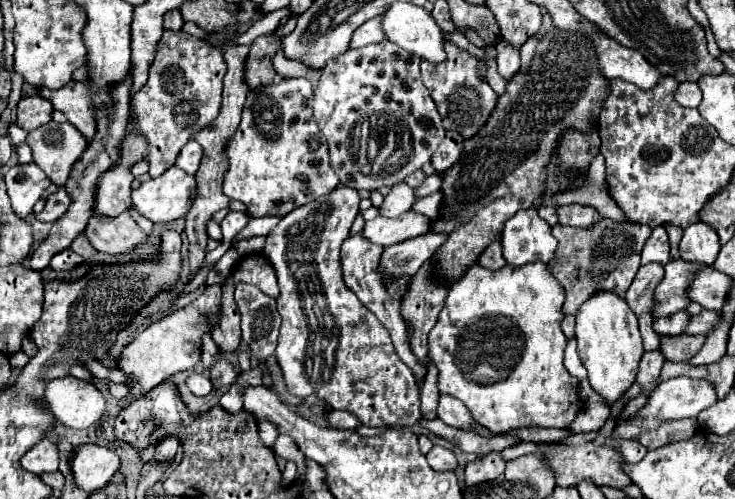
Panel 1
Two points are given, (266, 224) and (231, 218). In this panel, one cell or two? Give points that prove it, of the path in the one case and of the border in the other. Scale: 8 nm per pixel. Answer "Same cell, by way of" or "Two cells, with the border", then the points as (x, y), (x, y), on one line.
Two cells, with the border (231, 243), (231, 241), (236, 237), (236, 234), (238, 234), (238, 232), (241, 232), (246, 227), (249, 218)

